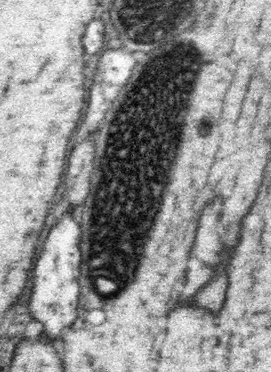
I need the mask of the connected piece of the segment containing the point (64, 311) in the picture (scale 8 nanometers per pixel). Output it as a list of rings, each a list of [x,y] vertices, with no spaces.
[[[68,208],[62,219],[49,230],[40,252],[40,260],[36,264],[36,274],[32,280],[34,282],[32,294],[27,308],[31,318],[44,326],[41,334],[49,340],[58,340],[74,324],[75,318],[78,318],[77,310],[82,290],[79,285],[81,250],[78,248],[78,244],[80,241],[81,226],[78,221],[78,213],[74,212],[74,209]]]

